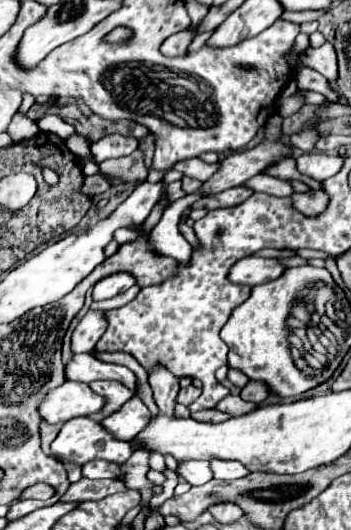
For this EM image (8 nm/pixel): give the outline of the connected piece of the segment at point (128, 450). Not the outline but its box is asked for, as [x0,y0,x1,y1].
[52,417,132,465]

